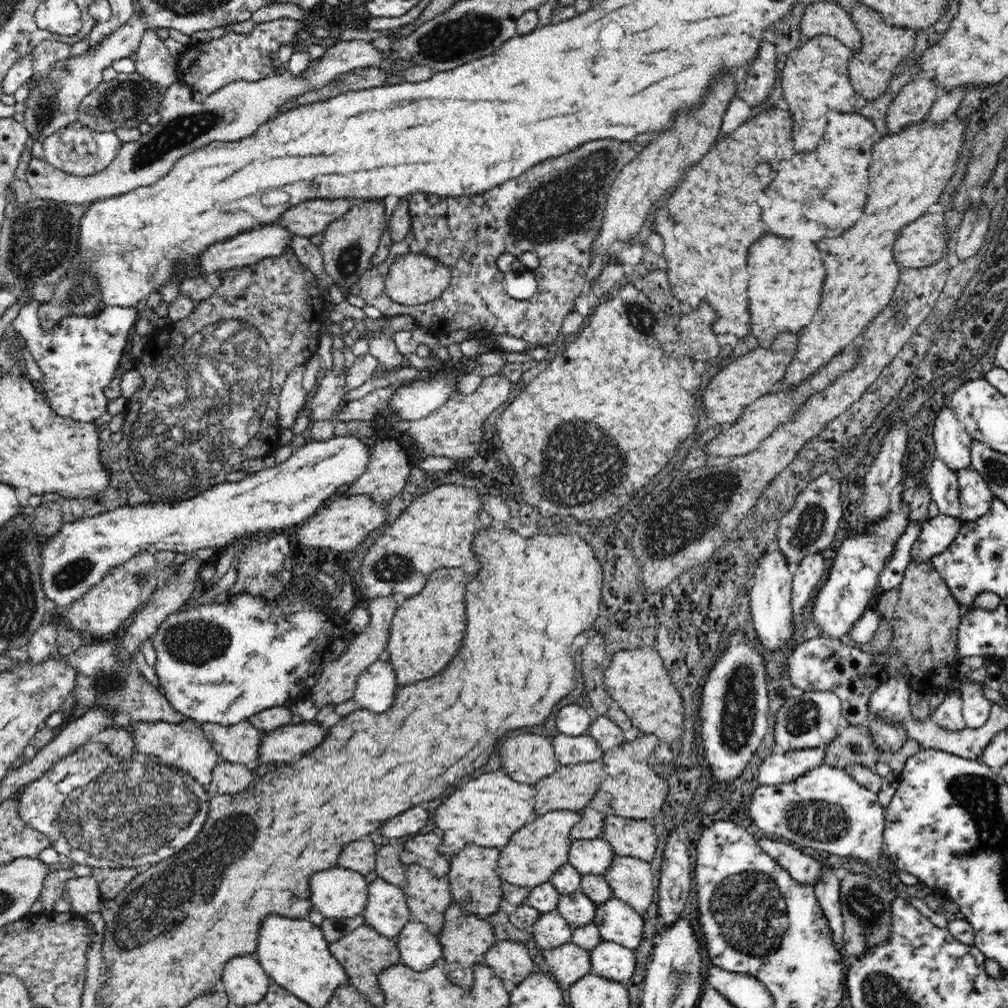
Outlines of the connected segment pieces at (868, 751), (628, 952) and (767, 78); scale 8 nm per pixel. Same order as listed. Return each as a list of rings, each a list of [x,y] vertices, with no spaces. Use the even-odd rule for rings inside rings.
[[[844,724],[839,736],[824,749],[823,764],[840,769],[846,769],[852,764],[873,769],[884,754],[873,742],[869,728],[861,725]]]
[[[602,940],[590,950],[590,970],[588,974],[605,979],[627,983],[636,968],[636,954],[631,948]]]
[[[763,41],[758,49],[757,58],[749,66],[745,89],[739,94],[741,99],[750,106],[760,105],[765,102],[772,86],[776,84],[776,46],[768,41]]]

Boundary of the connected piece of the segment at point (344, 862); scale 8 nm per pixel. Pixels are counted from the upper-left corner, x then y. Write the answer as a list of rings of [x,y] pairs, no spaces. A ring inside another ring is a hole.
[[[369,839],[364,840],[364,842],[354,840],[350,846],[346,846],[342,850],[342,854],[339,855],[338,866],[355,870],[363,875],[374,872],[377,850],[377,846]]]

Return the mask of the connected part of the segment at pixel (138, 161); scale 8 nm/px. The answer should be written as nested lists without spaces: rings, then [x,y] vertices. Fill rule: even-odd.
[[[364,40],[340,41],[340,44],[335,44],[319,58],[312,60],[303,75],[285,72],[259,81],[233,82],[219,88],[215,93],[204,95],[202,102],[194,101],[190,88],[179,78],[164,92],[164,98],[158,106],[158,113],[161,115],[158,125],[152,126],[139,141],[123,143],[116,158],[104,170],[81,177],[67,173],[45,159],[32,157],[26,168],[26,182],[35,197],[76,205],[120,196],[139,186],[150,186],[172,170],[174,163],[185,154],[215,140],[232,142],[252,136],[262,124],[278,116],[282,104],[290,102],[294,96],[318,90],[330,84],[340,74],[354,68],[380,66],[385,62],[385,57],[387,54],[376,50],[371,43]]]

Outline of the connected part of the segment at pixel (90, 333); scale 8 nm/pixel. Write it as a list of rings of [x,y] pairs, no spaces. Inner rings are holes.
[[[32,301],[30,304],[24,304],[22,311],[26,328],[25,347],[28,348],[42,371],[41,386],[45,399],[49,401],[53,411],[60,416],[82,423],[93,423],[96,418],[100,418],[102,414],[106,413],[109,399],[104,393],[104,388],[114,380],[115,376],[120,375],[121,361],[123,355],[127,354],[129,335],[132,334],[135,326],[138,307],[104,307],[100,312],[90,317],[67,316],[64,321],[58,322],[50,332],[42,331],[38,308],[39,304]]]

